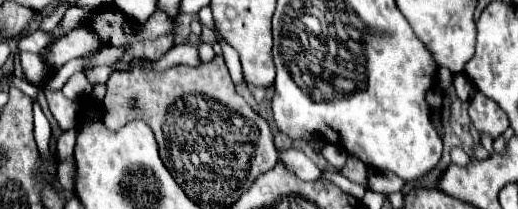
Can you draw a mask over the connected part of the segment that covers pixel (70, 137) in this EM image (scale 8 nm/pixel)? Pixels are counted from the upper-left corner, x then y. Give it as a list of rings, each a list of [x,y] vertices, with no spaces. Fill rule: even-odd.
[[[69,129],[69,131],[65,131],[65,133],[59,137],[59,141],[57,141],[57,149],[55,149],[57,159],[63,161],[63,159],[71,157],[71,155],[73,155],[73,147],[75,147],[75,133],[73,133],[73,129]]]

